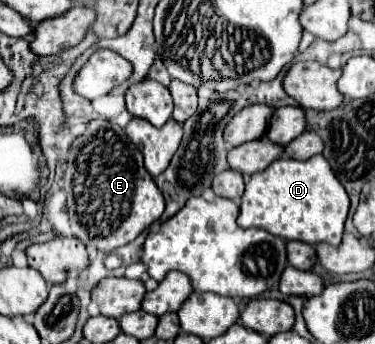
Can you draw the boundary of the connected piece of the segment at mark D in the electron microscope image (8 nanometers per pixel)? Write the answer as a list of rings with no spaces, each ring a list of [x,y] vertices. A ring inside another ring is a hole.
[[[314,155],[308,161],[276,159],[264,171],[248,177],[238,225],[244,229],[260,227],[286,241],[338,245],[342,241],[348,207],[348,193],[342,183],[338,183],[338,177],[322,155]]]

